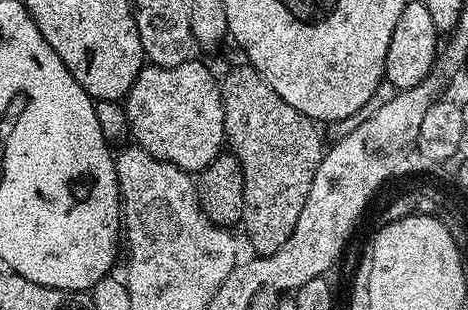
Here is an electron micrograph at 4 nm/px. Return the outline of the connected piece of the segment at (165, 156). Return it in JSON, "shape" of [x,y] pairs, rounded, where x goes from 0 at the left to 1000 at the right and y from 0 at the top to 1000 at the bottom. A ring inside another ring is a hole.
{"shape":[[[402,194],[374,219],[344,219],[321,206],[303,213],[288,271],[280,271],[263,319],[282,455],[323,490],[323,503],[406,555],[438,548],[451,516],[476,494],[476,474],[483,468],[481,377],[466,242],[455,242],[434,203],[417,197]]]}

